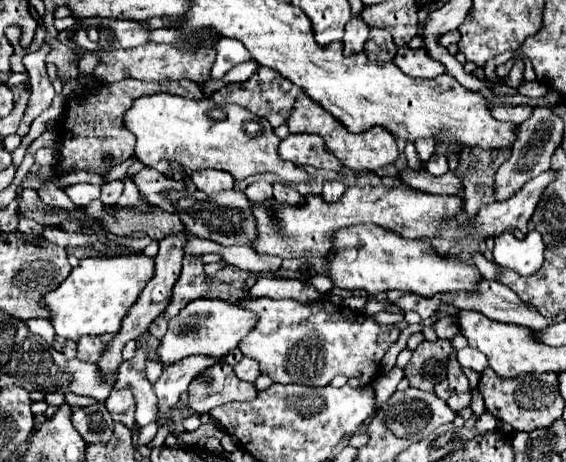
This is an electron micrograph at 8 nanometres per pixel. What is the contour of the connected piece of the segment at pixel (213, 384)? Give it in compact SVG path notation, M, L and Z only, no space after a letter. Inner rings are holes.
M226 361L206 369L188 387L188 407L200 415L218 405L230 401L252 401L254 397L258 397L256 385L238 379Z

